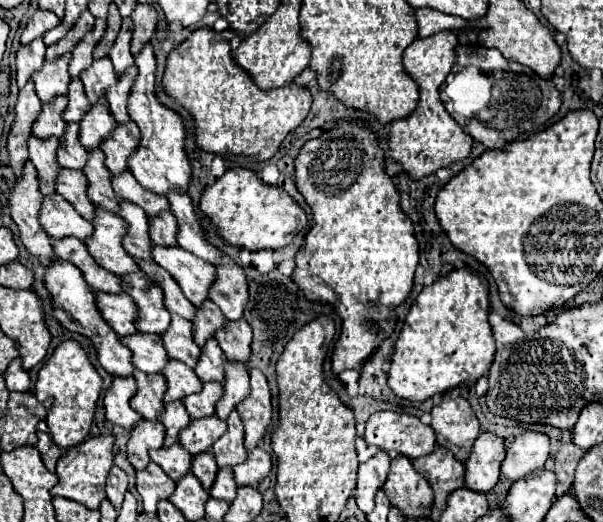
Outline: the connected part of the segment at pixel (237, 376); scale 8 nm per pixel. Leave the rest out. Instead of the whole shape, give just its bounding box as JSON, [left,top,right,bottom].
[216,362,250,422]

